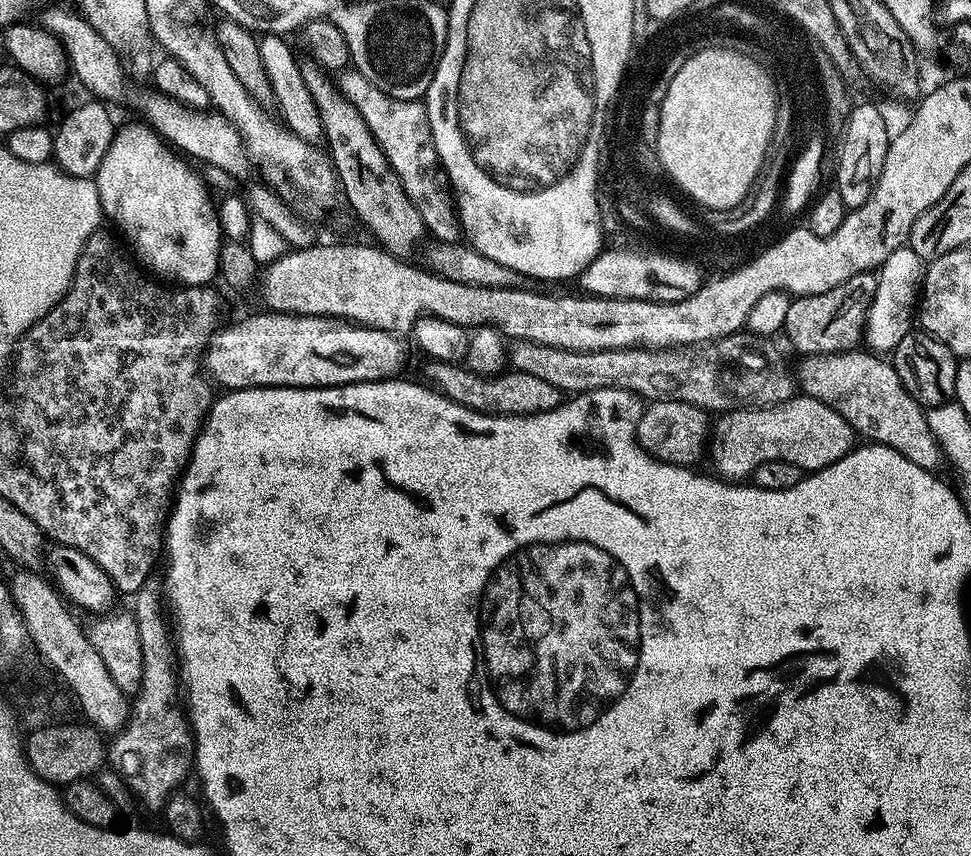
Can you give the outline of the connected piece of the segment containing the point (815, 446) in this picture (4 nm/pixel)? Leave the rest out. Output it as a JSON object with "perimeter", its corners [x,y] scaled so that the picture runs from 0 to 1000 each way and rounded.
{"perimeter":[[[821,460],[804,472],[795,472],[792,477],[759,477],[757,481],[748,481],[736,492],[731,505],[731,533],[737,546],[736,555],[750,563],[766,563],[779,553],[785,540],[808,537],[818,540],[818,544],[827,547],[835,554],[843,547],[856,547],[863,535],[867,535],[880,522],[877,499],[853,472],[831,460]]]}

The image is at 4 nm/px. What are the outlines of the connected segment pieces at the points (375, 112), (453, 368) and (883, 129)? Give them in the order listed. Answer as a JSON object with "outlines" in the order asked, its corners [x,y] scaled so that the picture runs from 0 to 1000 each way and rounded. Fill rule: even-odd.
{"outlines":[[[[366,82],[351,83],[348,102],[350,109],[365,124],[365,129],[373,133],[377,147],[381,147],[381,157],[385,157],[393,180],[398,180],[406,203],[410,203],[418,227],[422,227],[422,236],[430,241],[430,250],[435,250],[438,268],[444,275],[446,271],[452,284],[471,284],[476,276],[474,250],[470,245],[465,215],[447,171],[440,125],[433,117],[415,117],[398,110],[385,100],[381,91]]],[[[442,419],[437,424],[436,443],[450,457],[472,472],[489,481],[511,486],[549,486],[552,482],[568,481],[580,471],[580,459],[564,446],[549,437],[519,432],[512,438],[496,438],[475,424]]],[[[884,120],[876,127],[868,151],[869,160],[865,164],[865,188],[861,192],[861,215],[859,222],[867,227],[874,245],[888,241],[900,222],[908,203],[908,189],[912,189],[912,175],[917,162],[915,145],[910,136],[898,121]]]]}

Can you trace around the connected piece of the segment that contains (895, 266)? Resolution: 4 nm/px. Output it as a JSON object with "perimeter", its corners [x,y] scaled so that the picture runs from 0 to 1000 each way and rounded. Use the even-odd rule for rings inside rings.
{"perimeter":[[[937,289],[926,290],[908,306],[902,325],[902,342],[890,374],[888,397],[897,410],[903,414],[918,414],[923,410],[925,400],[940,387],[941,370],[945,364],[945,352],[952,334],[954,306]]]}

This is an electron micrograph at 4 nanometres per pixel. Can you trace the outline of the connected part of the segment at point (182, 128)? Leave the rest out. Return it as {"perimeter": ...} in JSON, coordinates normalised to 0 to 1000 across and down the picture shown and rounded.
{"perimeter":[[[162,105],[148,107],[144,112],[144,124],[148,129],[151,144],[178,174],[184,175],[191,183],[204,187],[207,193],[219,192],[227,194],[244,208],[257,196],[257,183],[251,176],[251,164],[238,143],[229,134],[214,129],[201,129],[176,117]]]}

